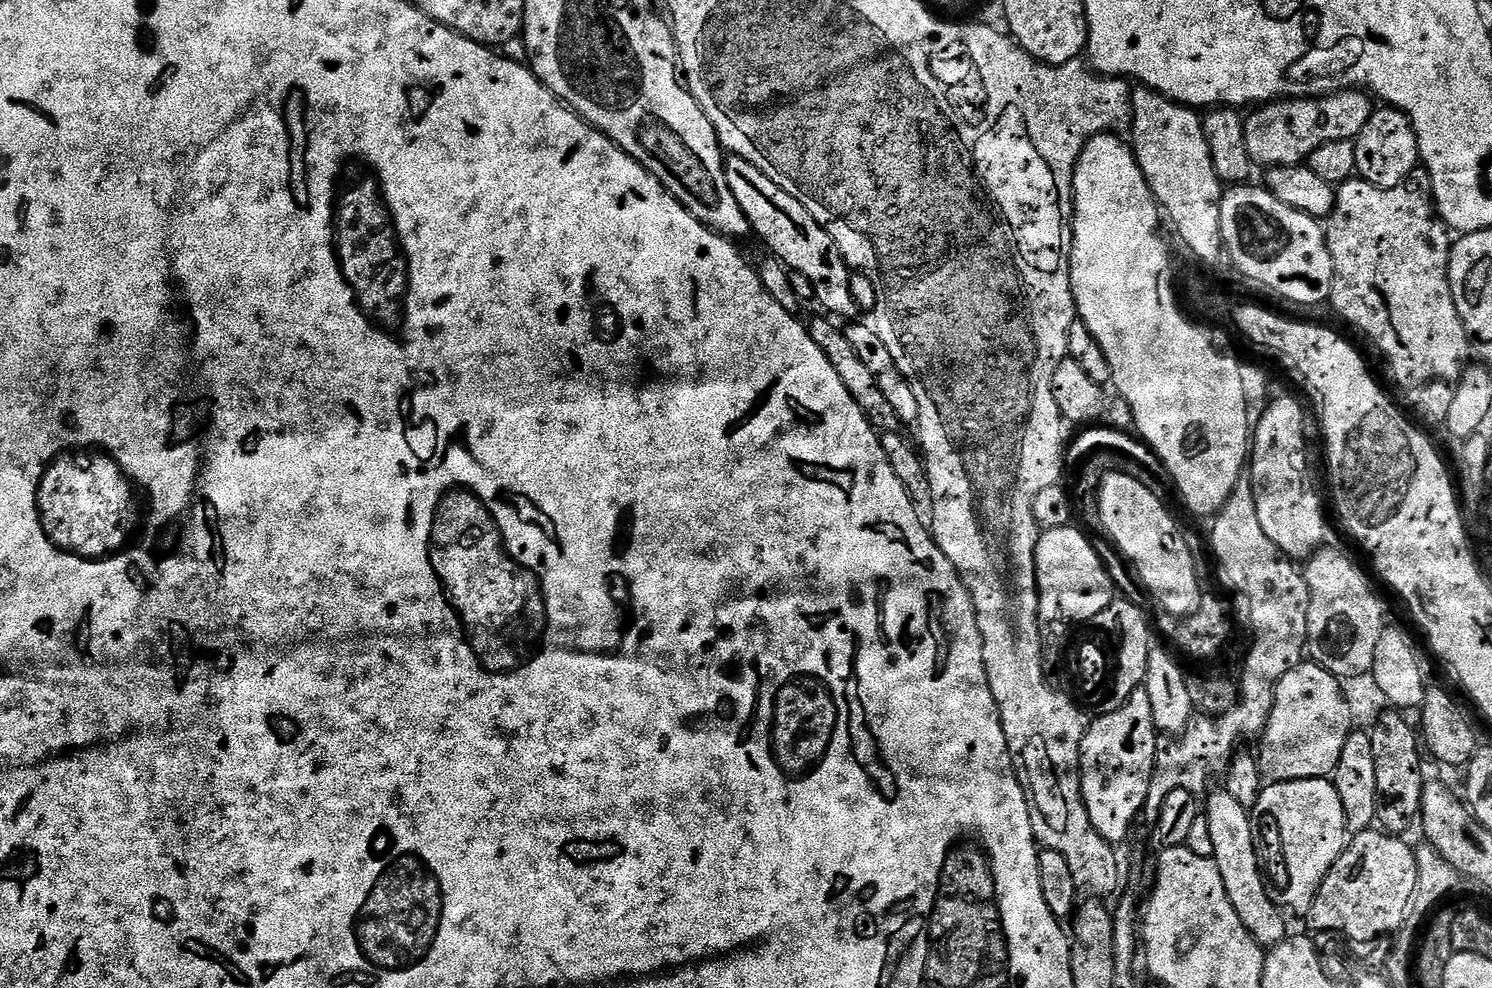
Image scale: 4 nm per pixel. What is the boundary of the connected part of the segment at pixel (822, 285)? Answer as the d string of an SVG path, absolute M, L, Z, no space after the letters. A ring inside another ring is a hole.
M729 155L724 169L730 190L746 214L751 231L769 247L785 267L805 274L810 280L816 302L820 302L827 313L840 316L857 315L854 294L850 294L851 269L841 256L837 244L830 234L796 198L767 178L756 166L740 156Z

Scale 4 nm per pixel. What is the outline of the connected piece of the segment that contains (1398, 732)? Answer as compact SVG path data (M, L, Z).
M1387 709L1378 717L1369 733L1377 783L1375 791L1377 825L1383 831L1399 836L1403 835L1410 824L1414 824L1419 817L1421 794L1426 783L1426 777L1422 774L1421 749L1417 733L1413 725L1411 728L1403 716L1405 715L1397 709Z

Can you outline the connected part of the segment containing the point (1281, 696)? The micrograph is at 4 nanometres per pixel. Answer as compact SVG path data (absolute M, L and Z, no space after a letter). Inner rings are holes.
M1301 662L1276 683L1268 720L1259 733L1260 775L1269 781L1318 780L1331 777L1342 746L1354 728L1353 709L1341 681L1320 664Z

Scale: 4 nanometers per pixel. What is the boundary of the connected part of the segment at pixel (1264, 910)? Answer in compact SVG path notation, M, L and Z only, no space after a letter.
M1226 790L1207 793L1208 805L1202 814L1210 826L1210 839L1214 845L1211 859L1218 866L1219 874L1226 888L1227 897L1238 913L1238 918L1246 926L1247 932L1261 944L1261 947L1275 947L1287 937L1286 922L1275 904L1270 900L1256 856L1256 836L1252 833L1249 809L1234 802Z

